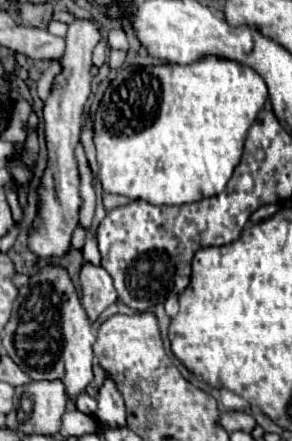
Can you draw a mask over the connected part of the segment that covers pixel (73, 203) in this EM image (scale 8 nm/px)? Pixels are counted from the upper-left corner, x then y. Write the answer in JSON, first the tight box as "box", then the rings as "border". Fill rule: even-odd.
{"box":[29,19,101,257],"border":[[[77,19],[67,31],[67,49],[61,55],[61,73],[55,75],[49,97],[45,99],[45,139],[49,149],[49,167],[41,179],[41,207],[29,235],[29,249],[37,257],[59,257],[69,251],[73,229],[79,219],[79,169],[75,161],[75,145],[81,135],[81,113],[85,111],[91,93],[91,51],[99,43],[101,33],[89,19]]]}

